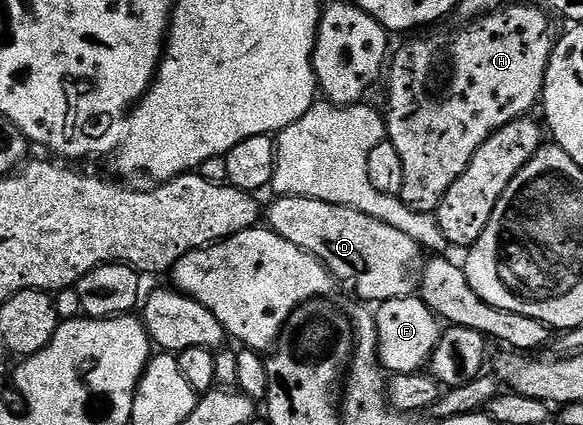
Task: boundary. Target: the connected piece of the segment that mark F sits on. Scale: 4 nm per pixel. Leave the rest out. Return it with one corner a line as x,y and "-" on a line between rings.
408,293
399,299
379,303
374,317
378,334
378,361
386,373
399,375
422,371
430,362
440,334
440,320
421,297

